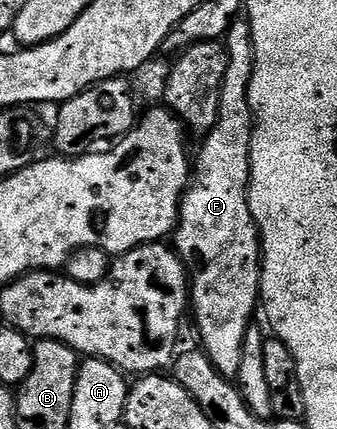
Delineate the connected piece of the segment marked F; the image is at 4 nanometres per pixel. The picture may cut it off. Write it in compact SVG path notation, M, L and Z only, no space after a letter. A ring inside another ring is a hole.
M240 19L232 23L231 30L227 32L225 38L225 48L227 50L227 66L225 67L225 79L221 83L221 107L217 115L217 123L213 123L211 130L202 138L203 146L199 149L199 157L197 153L197 168L194 170L193 180L190 182L187 192L183 195L182 205L179 206L179 223L173 233L173 238L175 237L173 248L187 267L189 305L193 313L195 309L195 325L199 328L200 339L203 340L203 345L201 345L202 352L206 353L208 359L213 363L213 367L217 367L217 371L221 371L223 377L235 379L238 378L239 372L241 371L241 351L245 343L245 335L253 325L251 316L257 313L261 305L259 295L261 242L259 239L259 229L255 226L255 220L251 214L249 199L247 198L247 189L251 186L251 140L253 139L253 131L255 130L255 112L251 110L251 100L249 99L249 87L251 86L253 71L255 70L255 44L251 41L251 26L246 20Z

